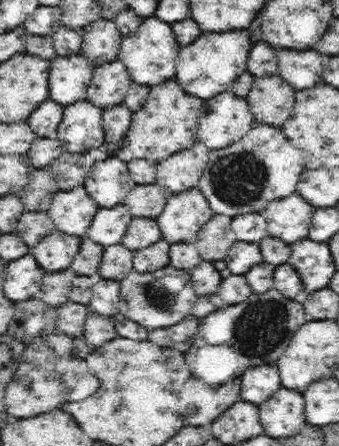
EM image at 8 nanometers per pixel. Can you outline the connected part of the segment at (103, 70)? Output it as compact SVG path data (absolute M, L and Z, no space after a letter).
M107 62L94 70L86 98L103 109L119 105L123 103L131 83L131 76L123 62Z

